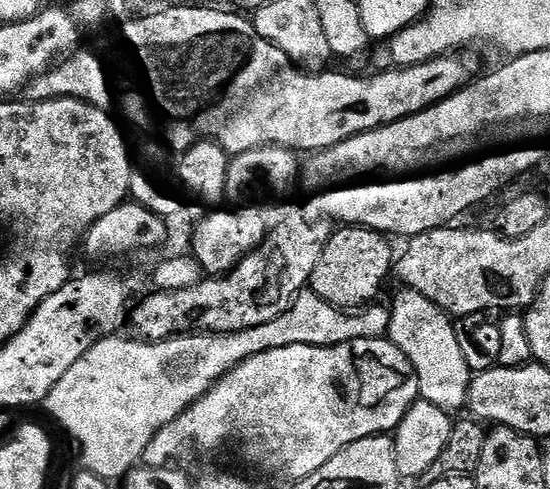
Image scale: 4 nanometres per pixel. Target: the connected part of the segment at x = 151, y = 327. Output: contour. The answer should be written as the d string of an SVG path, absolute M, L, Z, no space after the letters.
M293 209L266 232L261 245L252 249L231 272L219 277L206 276L191 287L149 291L137 306L132 306L132 332L142 341L167 341L170 337L196 333L226 335L245 333L248 329L264 330L286 313L307 288L311 271L315 271L323 256L323 247L327 247L335 232L334 222L325 217Z

